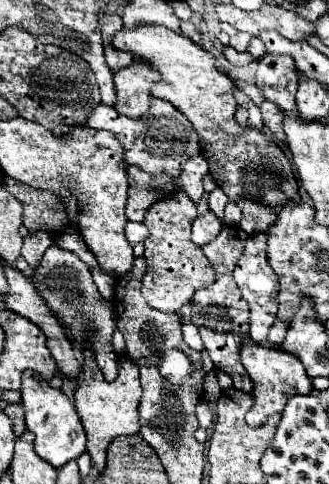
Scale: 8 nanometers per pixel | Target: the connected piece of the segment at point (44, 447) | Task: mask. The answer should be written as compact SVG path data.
M23 371L21 401L25 409L25 425L35 435L35 453L49 461L53 467L63 467L71 459L77 459L85 451L85 431L73 401L61 391L53 389L37 371Z

